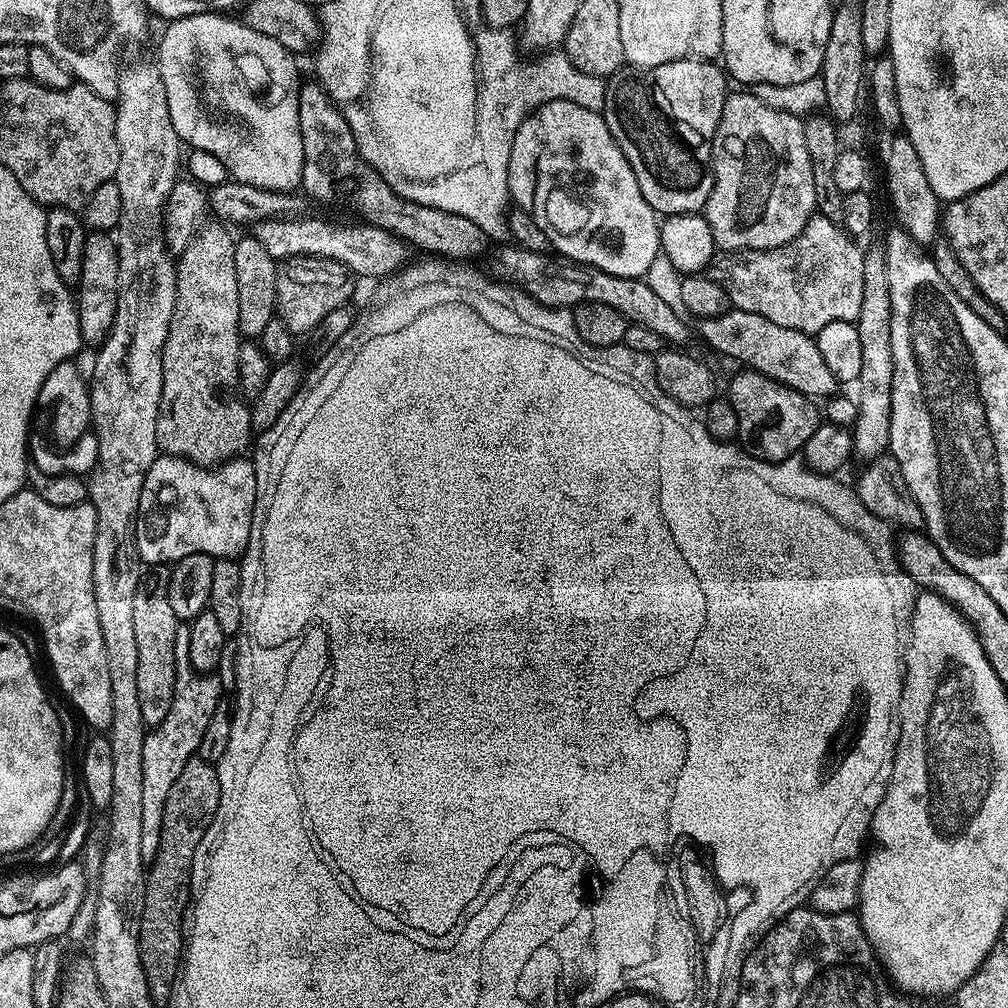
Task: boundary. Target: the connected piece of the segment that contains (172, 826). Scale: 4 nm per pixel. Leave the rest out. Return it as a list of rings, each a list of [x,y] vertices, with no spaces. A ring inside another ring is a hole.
[[[199,755],[190,758],[186,766],[182,766],[182,774],[178,774],[170,794],[166,797],[166,806],[162,810],[162,830],[160,831],[160,845],[156,857],[150,861],[146,872],[144,886],[144,909],[140,915],[140,957],[142,970],[146,974],[146,982],[150,986],[150,994],[157,1005],[167,1005],[172,996],[172,985],[180,975],[180,965],[186,947],[186,936],[180,932],[180,923],[185,923],[186,913],[190,908],[190,877],[193,875],[194,854],[212,824],[214,814],[220,805],[220,787],[218,786],[217,765],[208,764]]]

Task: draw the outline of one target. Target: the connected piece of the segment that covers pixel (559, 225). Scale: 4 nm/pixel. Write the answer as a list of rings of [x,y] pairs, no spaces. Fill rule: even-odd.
[[[566,100],[546,102],[533,110],[514,134],[508,179],[517,205],[527,205],[528,191],[532,188],[532,217],[548,232],[553,249],[569,260],[589,264],[606,274],[638,280],[649,275],[647,272],[656,256],[658,260],[661,255],[658,213],[649,206],[646,198],[642,198],[638,178],[634,178],[634,170],[630,170],[630,162],[626,162],[626,154],[622,154],[618,142],[614,142],[614,134],[610,134],[599,112],[586,110]]]

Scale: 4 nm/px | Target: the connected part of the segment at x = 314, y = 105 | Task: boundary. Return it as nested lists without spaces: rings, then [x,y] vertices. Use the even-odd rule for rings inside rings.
[[[301,83],[298,98],[298,126],[302,130],[304,159],[300,179],[302,192],[320,204],[349,208],[356,215],[353,217],[394,233],[413,249],[421,248],[424,254],[449,262],[476,262],[472,260],[487,254],[490,238],[486,230],[478,226],[478,222],[470,222],[470,218],[462,218],[462,214],[450,214],[415,204],[392,190],[380,177],[378,170],[370,167],[367,159],[356,151],[354,134],[346,118],[337,110],[332,97],[324,93],[319,83],[311,83]]]

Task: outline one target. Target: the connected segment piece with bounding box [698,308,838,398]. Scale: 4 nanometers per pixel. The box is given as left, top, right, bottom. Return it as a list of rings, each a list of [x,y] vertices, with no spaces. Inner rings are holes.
[[[732,308],[709,320],[699,321],[700,336],[716,352],[737,360],[740,366],[748,370],[755,370],[780,384],[791,385],[797,392],[809,398],[827,398],[837,391],[837,381],[831,378],[816,380],[818,357],[815,343],[808,342],[797,352],[792,352],[792,343],[805,342],[806,336],[800,332],[786,329],[783,326],[774,326],[766,318],[758,314],[750,314],[741,308]]]

